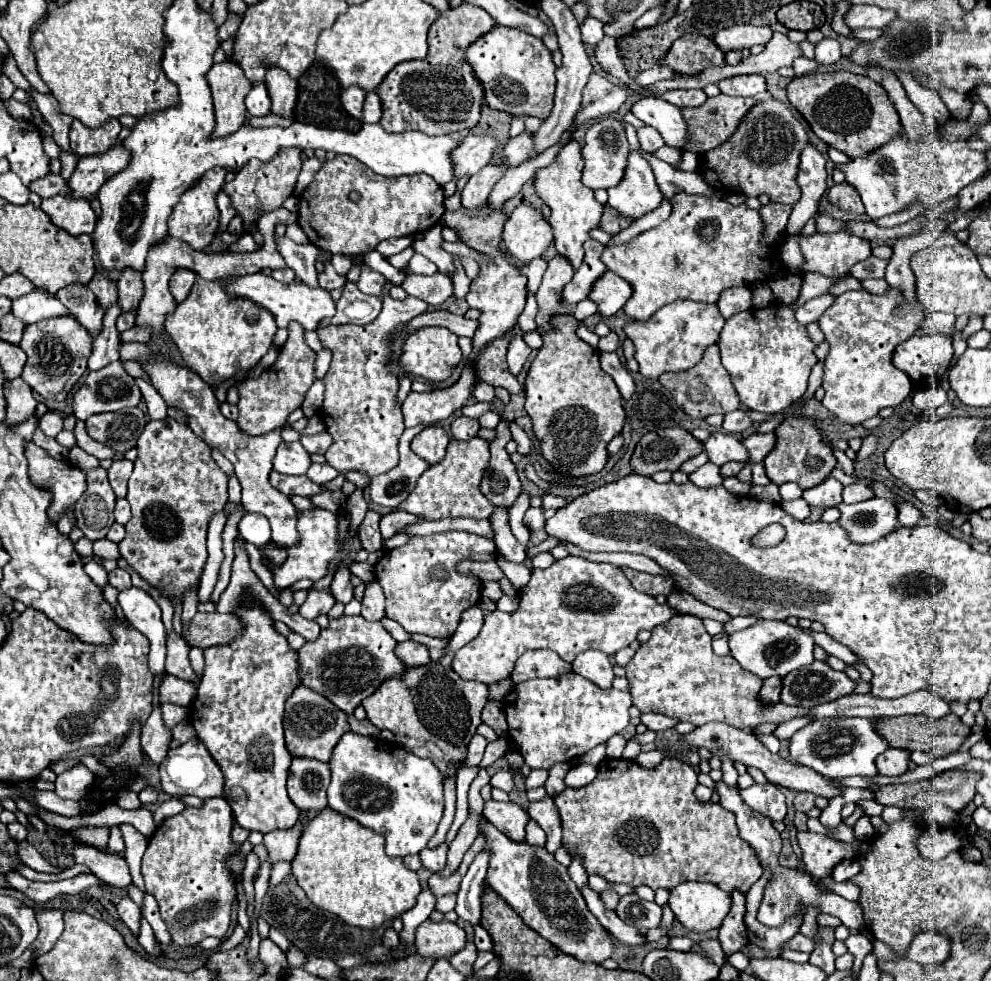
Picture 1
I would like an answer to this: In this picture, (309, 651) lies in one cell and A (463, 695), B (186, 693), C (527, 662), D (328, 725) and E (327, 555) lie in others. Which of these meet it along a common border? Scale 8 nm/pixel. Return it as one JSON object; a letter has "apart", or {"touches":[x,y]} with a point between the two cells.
{"A":{"touches":[382,684]},"B":"apart","C":"apart","D":{"touches":[326,698]},"E":"apart"}

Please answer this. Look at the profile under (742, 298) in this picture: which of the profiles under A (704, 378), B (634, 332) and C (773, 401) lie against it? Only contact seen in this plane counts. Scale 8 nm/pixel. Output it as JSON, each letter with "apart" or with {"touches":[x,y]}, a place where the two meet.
{"A":"apart","B":{"touches":[719,311]},"C":{"touches":[738,312]}}

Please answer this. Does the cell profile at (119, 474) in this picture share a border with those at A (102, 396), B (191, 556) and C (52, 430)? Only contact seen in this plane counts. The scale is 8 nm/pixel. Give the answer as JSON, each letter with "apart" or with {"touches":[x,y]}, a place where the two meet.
{"A":"apart","B":{"touches":[128,479]},"C":"apart"}

